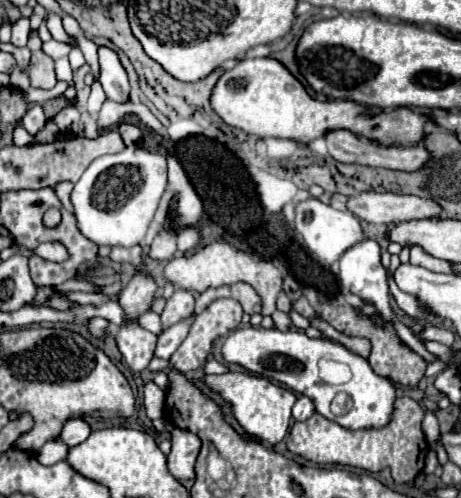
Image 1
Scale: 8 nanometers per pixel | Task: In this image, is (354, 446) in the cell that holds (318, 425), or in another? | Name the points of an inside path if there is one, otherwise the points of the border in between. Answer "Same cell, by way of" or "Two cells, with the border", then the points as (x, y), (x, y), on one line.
Same cell, by way of (346, 450)

